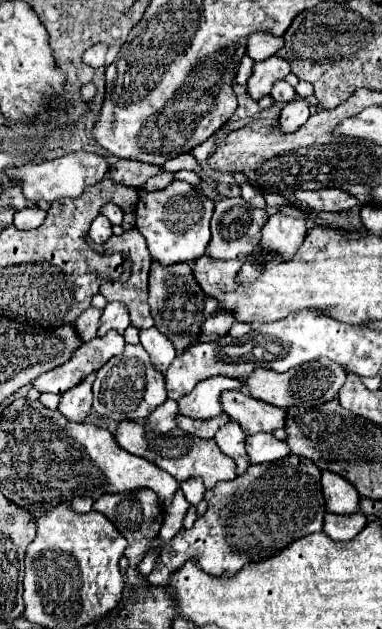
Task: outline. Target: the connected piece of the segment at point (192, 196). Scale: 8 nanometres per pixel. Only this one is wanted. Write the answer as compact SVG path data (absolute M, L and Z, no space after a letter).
M175 180L163 190L147 192L139 190L137 202L137 228L147 240L147 248L151 256L159 264L175 264L175 262L195 262L205 254L209 244L209 222L215 210L215 200L205 196L199 188L189 182Z

